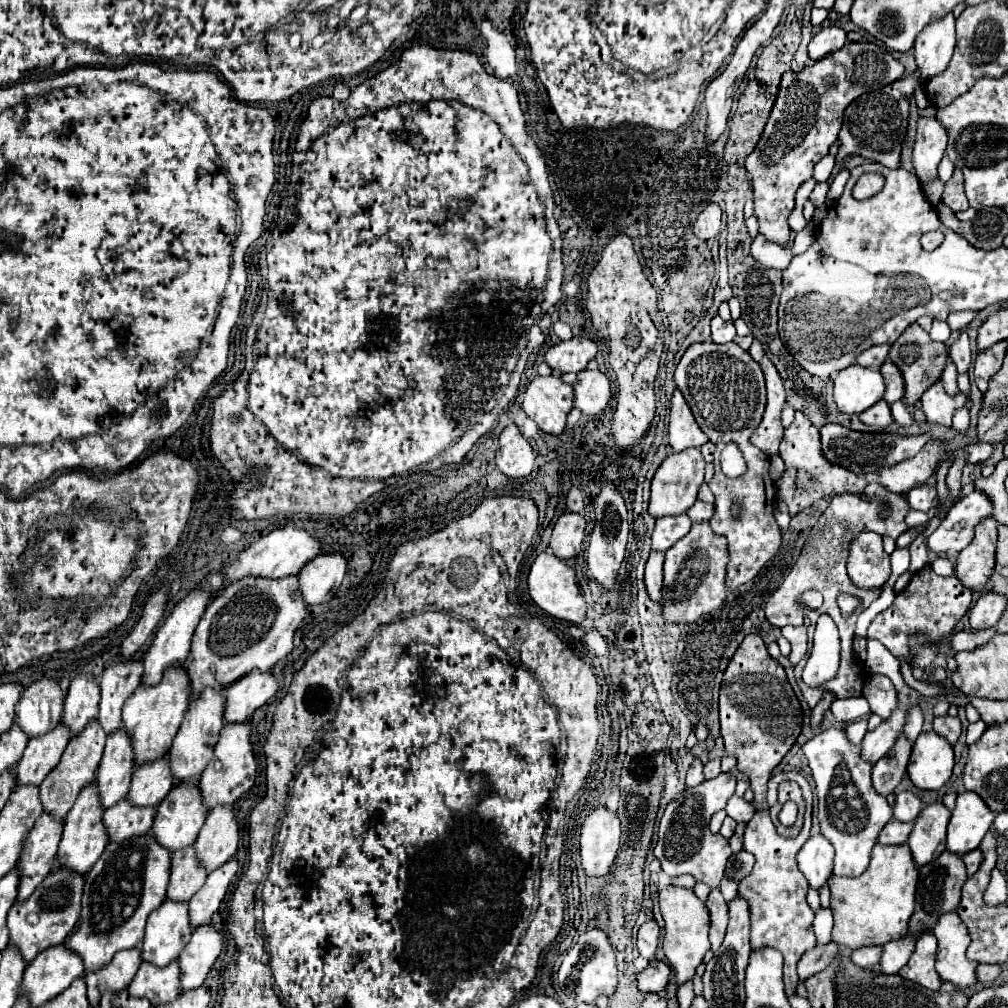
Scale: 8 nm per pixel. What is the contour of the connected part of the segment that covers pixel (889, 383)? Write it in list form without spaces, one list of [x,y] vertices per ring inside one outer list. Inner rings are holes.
[[[886,360],[880,368],[882,376],[886,378],[886,402],[896,402],[896,400],[902,400],[904,396],[904,378],[902,378],[902,372],[896,368],[896,364],[892,360]]]

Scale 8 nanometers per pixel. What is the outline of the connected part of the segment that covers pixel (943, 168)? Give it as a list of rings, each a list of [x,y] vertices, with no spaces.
[[[944,156],[942,162],[938,164],[938,176],[940,176],[940,180],[948,182],[950,176],[952,176],[952,172],[954,172],[954,162],[948,156]]]

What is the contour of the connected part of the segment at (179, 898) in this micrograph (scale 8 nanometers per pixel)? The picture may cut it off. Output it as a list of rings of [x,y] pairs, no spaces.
[[[194,846],[176,850],[172,852],[172,870],[166,896],[176,902],[188,902],[196,894],[196,890],[204,886],[206,876],[208,874],[196,858]]]

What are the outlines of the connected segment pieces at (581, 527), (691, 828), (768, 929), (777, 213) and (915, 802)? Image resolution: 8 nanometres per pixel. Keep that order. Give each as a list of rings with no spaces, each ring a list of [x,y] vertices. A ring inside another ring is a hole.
[[[566,512],[558,518],[552,536],[550,536],[550,550],[554,556],[568,560],[574,558],[582,550],[582,542],[586,536],[586,520],[582,514]]]
[[[726,772],[726,774],[720,774],[712,780],[704,780],[700,786],[686,788],[682,798],[672,800],[666,806],[666,812],[660,820],[654,856],[660,860],[662,870],[670,878],[682,876],[682,874],[694,876],[697,883],[693,891],[703,902],[707,900],[711,888],[720,884],[720,878],[722,878],[724,868],[728,864],[728,858],[732,856],[728,840],[722,838],[720,834],[712,834],[708,828],[708,822],[714,812],[718,812],[726,806],[728,798],[734,794],[734,786],[736,786],[736,776]]]
[[[780,772],[774,778],[800,782],[800,788],[802,788],[802,794],[804,794],[804,800],[806,800],[804,828],[802,828],[798,838],[778,838],[770,814],[766,810],[756,812],[752,816],[752,820],[748,822],[746,834],[744,834],[744,850],[754,854],[756,864],[754,864],[754,870],[746,878],[740,880],[738,894],[742,894],[742,898],[746,898],[746,902],[750,904],[750,916],[752,916],[752,938],[750,938],[750,942],[752,942],[752,948],[758,950],[762,946],[774,946],[776,950],[782,952],[786,994],[792,996],[792,994],[796,994],[796,986],[798,986],[796,964],[806,950],[816,946],[816,938],[814,938],[814,932],[812,932],[814,912],[810,910],[810,906],[806,902],[808,882],[806,882],[806,878],[802,876],[798,864],[796,864],[796,854],[810,836],[812,790],[810,790],[810,784],[806,782],[806,778],[798,772]]]
[[[848,42],[842,50],[830,54],[830,58],[782,76],[780,94],[764,134],[756,150],[746,158],[746,170],[752,176],[754,214],[760,222],[760,234],[786,246],[790,236],[788,216],[794,210],[796,190],[802,182],[812,178],[814,164],[828,154],[828,148],[838,138],[846,106],[860,94],[884,88],[902,76],[904,66],[892,58],[888,50],[870,42]]]
[[[900,792],[894,802],[894,818],[900,822],[914,822],[922,810],[922,802],[912,792]]]

